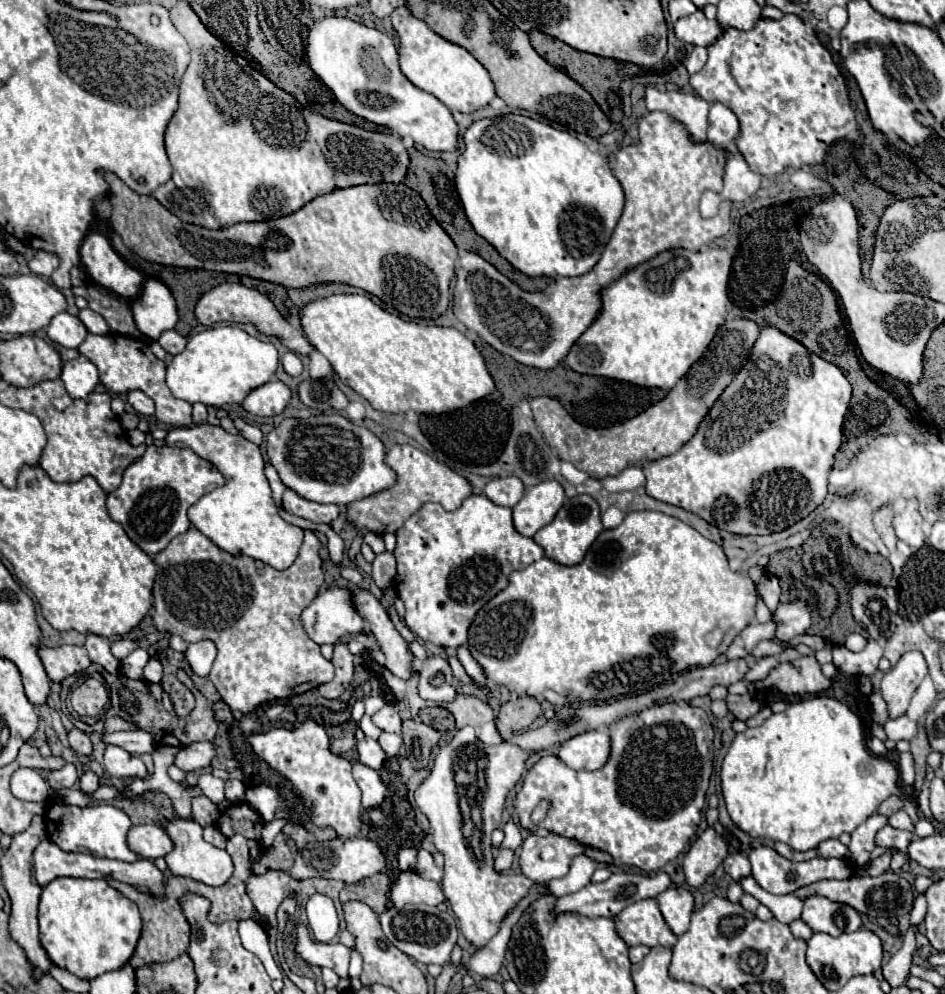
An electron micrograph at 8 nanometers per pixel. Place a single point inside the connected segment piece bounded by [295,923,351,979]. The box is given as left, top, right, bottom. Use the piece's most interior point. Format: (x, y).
(335, 955)

